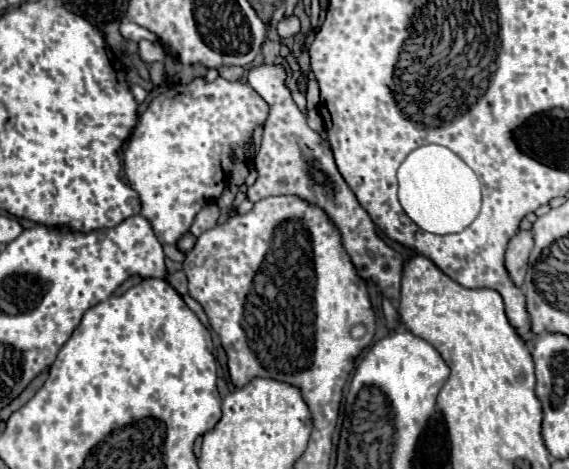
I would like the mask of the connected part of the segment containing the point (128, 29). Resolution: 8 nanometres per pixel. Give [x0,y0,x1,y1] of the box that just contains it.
[121,22,155,42]

